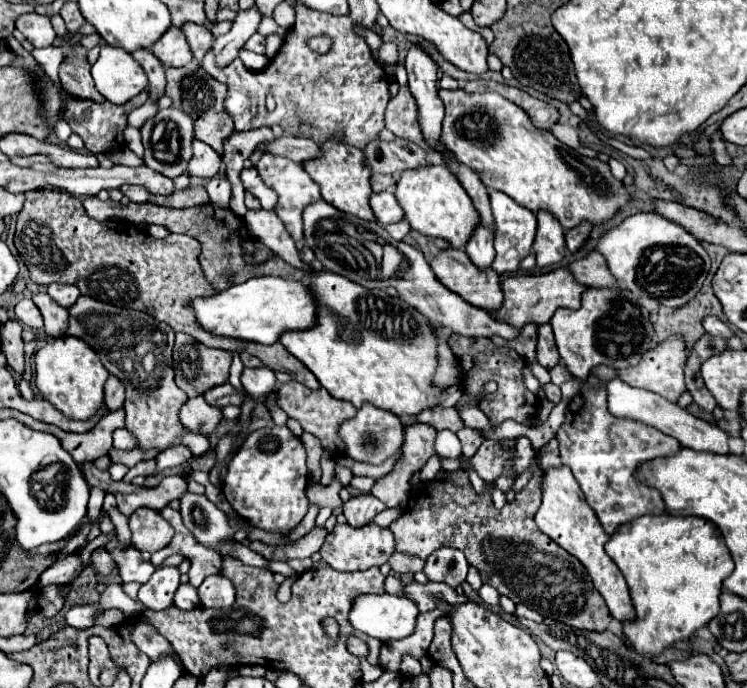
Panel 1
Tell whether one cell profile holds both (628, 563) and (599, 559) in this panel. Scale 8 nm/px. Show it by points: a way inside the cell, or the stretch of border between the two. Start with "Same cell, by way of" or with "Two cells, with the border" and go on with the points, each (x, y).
Two cells, with the border (612, 535), (612, 538), (605, 546), (605, 550), (625, 577), (635, 613), (635, 617), (632, 620), (621, 621)

